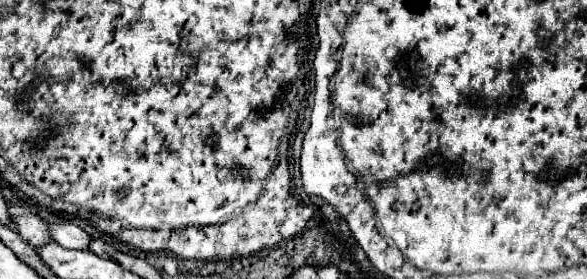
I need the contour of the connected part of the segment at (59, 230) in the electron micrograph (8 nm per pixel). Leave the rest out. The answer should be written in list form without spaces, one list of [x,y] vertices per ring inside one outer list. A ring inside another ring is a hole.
[[[67,222],[67,224],[49,224],[49,236],[63,248],[73,250],[87,250],[87,244],[91,236],[83,232],[79,226]]]

